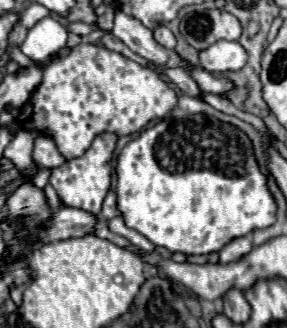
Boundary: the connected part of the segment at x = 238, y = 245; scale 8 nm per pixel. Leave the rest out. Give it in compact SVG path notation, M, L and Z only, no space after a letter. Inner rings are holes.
M248 236L236 238L232 242L228 242L222 250L220 250L220 264L230 264L240 260L242 256L246 256L252 250L252 242Z

